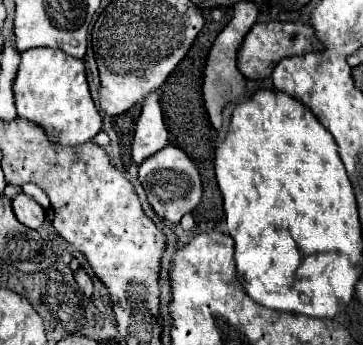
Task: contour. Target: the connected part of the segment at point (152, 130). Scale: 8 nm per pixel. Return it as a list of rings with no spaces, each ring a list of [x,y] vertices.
[[[151,93],[143,101],[141,117],[135,127],[135,139],[133,139],[133,161],[137,165],[143,163],[143,159],[151,157],[153,153],[161,151],[169,143],[169,133],[163,121],[163,111],[159,105],[157,93]]]

